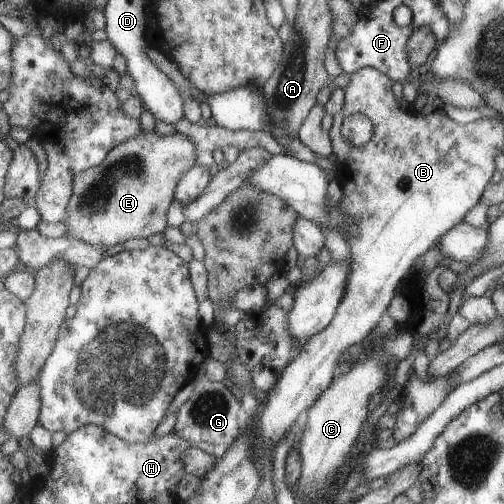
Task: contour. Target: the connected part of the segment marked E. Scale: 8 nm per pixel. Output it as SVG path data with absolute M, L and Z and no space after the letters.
M143 130L139 136L119 144L99 166L79 173L74 178L74 192L67 208L67 237L79 238L93 246L115 246L133 238L151 238L169 227L167 210L173 204L179 181L195 166L197 146L190 137L176 132L161 135Z

